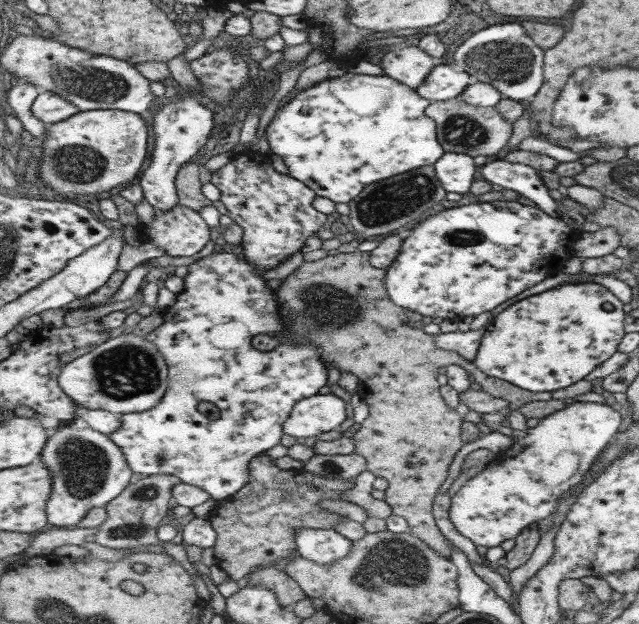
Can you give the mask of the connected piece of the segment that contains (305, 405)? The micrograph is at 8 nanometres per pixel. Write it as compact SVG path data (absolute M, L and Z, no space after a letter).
M331 393L317 394L301 400L295 405L290 418L284 423L284 433L302 438L321 438L322 433L330 432L333 434L333 429L337 429L345 421L347 421L347 407L345 407L345 401L341 397Z

